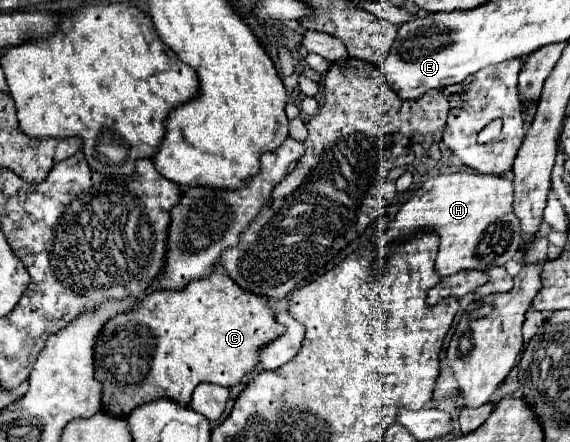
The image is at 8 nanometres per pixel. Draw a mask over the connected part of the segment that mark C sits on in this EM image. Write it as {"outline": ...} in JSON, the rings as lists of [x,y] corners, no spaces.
{"outline":[[[210,274],[208,278],[190,282],[184,290],[154,290],[146,294],[132,312],[120,312],[102,326],[102,334],[94,346],[94,374],[102,384],[102,412],[126,418],[134,408],[168,398],[180,406],[188,406],[198,384],[210,382],[232,388],[242,382],[258,364],[258,350],[274,342],[284,332],[268,306],[268,298],[244,292],[226,274]]]}

